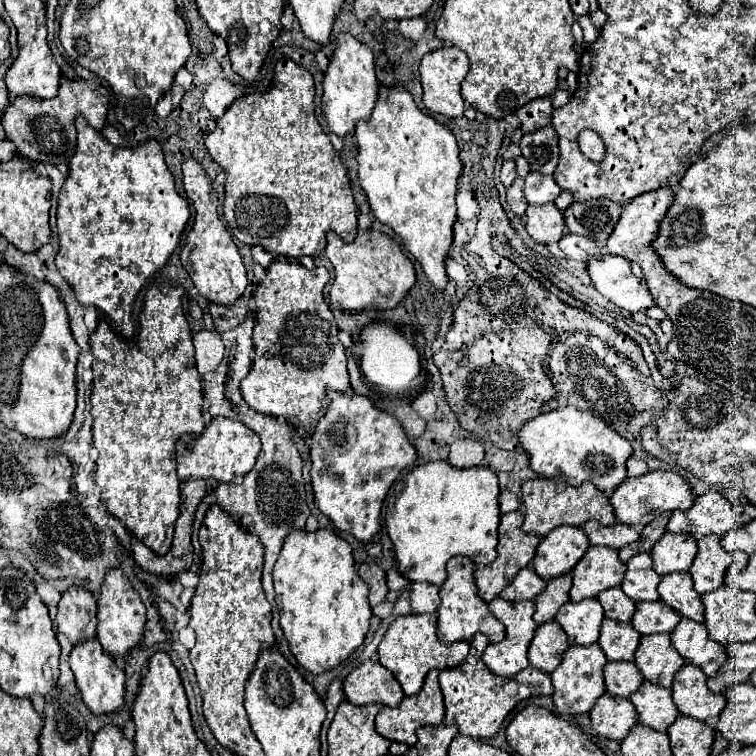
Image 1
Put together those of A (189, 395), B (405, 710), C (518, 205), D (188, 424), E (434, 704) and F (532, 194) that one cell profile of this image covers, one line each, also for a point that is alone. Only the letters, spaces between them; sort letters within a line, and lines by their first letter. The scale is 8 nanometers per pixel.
A D
B E
C
F

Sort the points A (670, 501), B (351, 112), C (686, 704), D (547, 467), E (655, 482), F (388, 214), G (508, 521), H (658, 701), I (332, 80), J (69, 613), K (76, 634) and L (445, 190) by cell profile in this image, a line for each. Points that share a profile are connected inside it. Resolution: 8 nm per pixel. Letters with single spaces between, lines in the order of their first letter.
A E
B I
C
D
F L
G
H
J K

